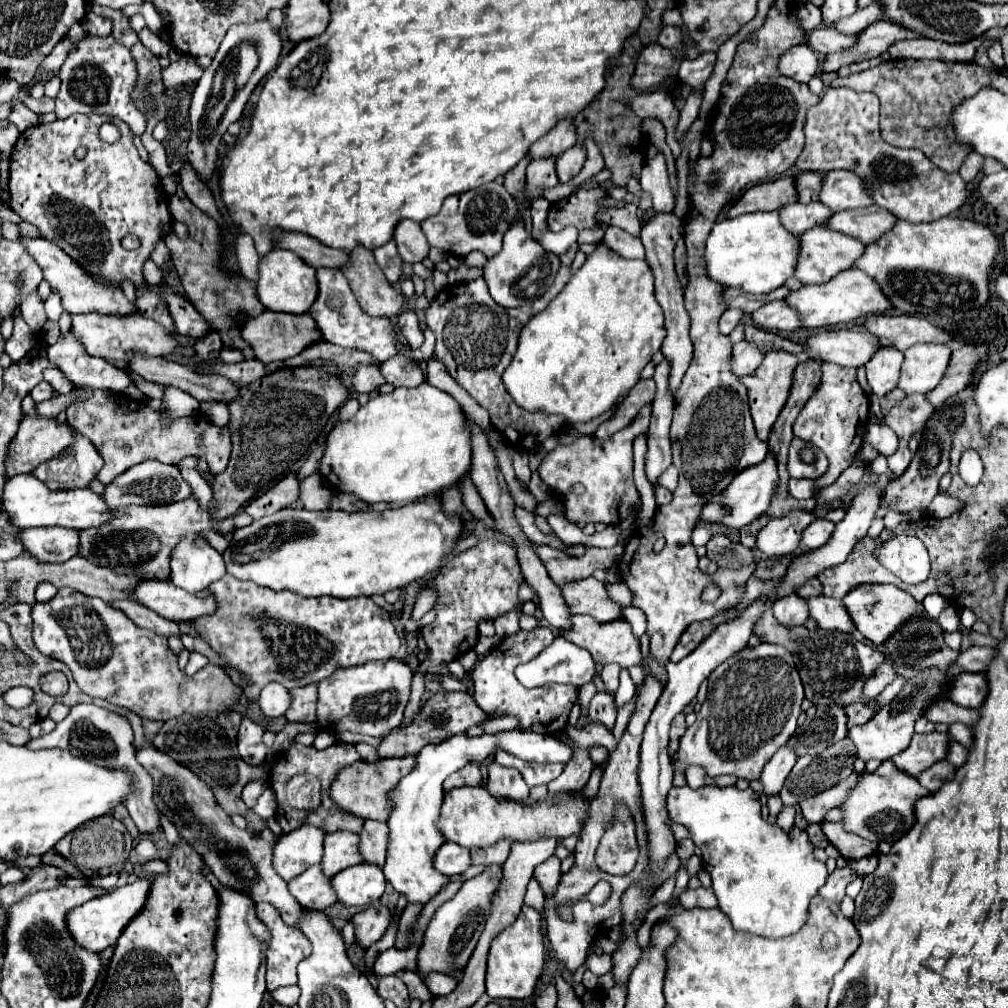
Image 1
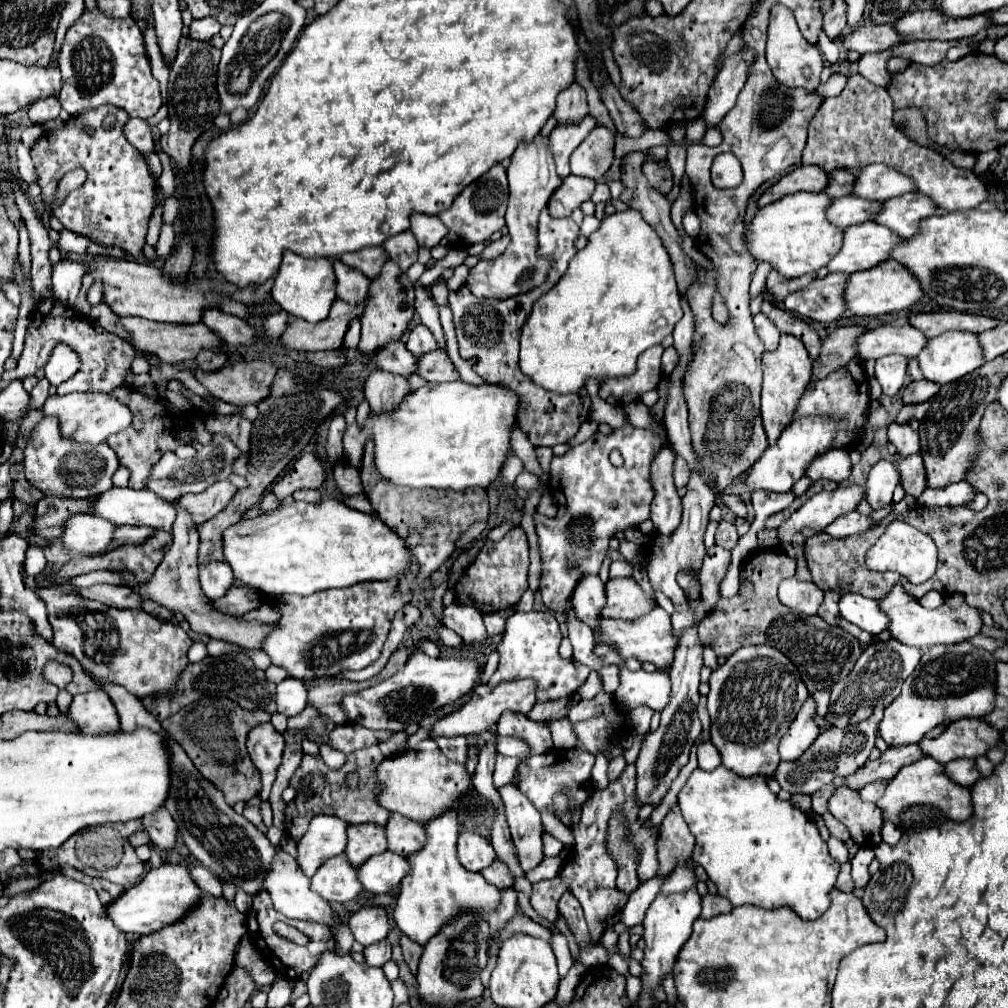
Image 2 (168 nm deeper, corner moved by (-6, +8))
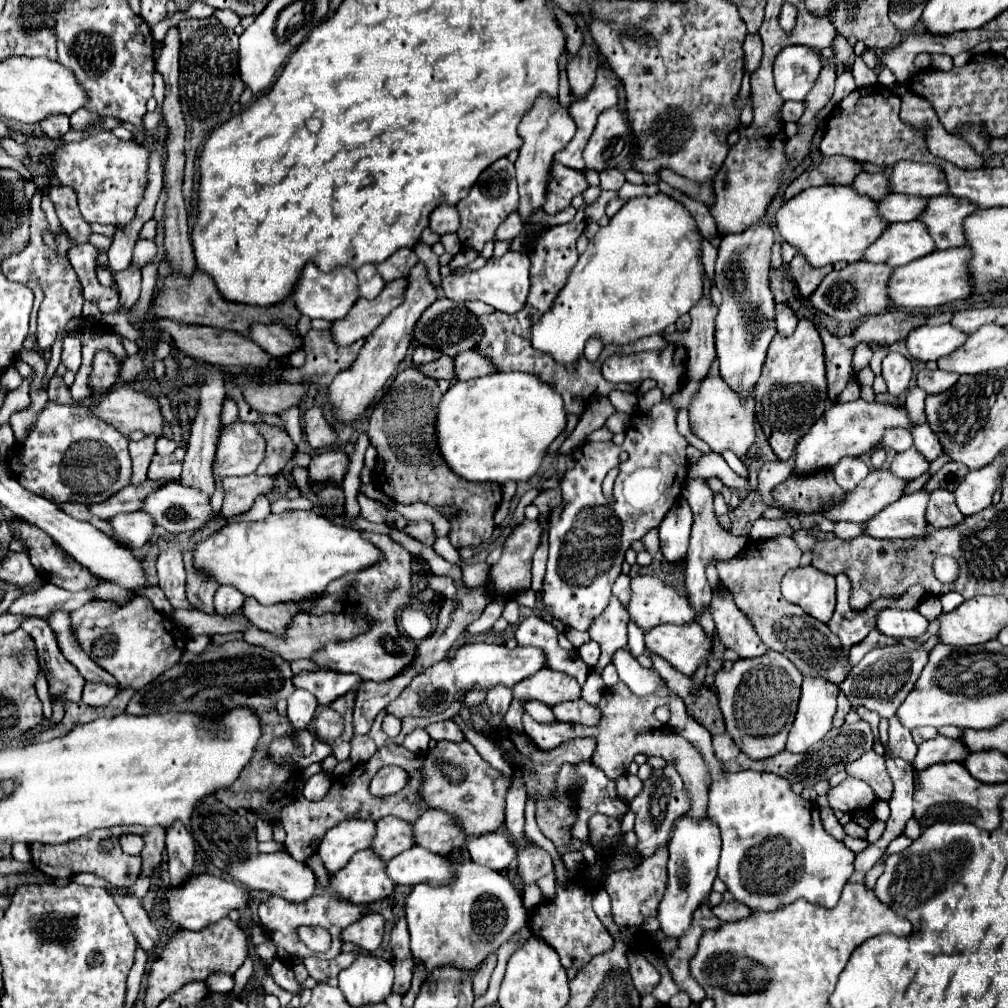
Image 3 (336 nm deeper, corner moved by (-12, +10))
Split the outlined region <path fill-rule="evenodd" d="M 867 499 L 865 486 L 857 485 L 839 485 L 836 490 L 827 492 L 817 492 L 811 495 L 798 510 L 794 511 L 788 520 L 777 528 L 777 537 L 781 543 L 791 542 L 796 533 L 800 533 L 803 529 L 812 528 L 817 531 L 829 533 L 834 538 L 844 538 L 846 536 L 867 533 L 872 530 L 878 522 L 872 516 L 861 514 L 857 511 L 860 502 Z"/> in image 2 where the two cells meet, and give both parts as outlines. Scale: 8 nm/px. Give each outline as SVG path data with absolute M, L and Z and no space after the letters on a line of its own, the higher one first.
M839 485L836 490L827 492L817 492L811 495L809 500L806 500L798 510L794 511L788 520L784 521L782 525L777 528L777 537L781 543L791 542L796 533L800 533L803 529L812 528L813 530L823 531L827 526L832 524L838 518L844 517L845 514L857 511L860 502L867 499L867 492L865 486L857 485Z
M855 511L838 518L823 531L829 533L834 538L844 538L846 536L867 533L869 530L872 530L876 524L878 524L878 522L876 522L872 516Z

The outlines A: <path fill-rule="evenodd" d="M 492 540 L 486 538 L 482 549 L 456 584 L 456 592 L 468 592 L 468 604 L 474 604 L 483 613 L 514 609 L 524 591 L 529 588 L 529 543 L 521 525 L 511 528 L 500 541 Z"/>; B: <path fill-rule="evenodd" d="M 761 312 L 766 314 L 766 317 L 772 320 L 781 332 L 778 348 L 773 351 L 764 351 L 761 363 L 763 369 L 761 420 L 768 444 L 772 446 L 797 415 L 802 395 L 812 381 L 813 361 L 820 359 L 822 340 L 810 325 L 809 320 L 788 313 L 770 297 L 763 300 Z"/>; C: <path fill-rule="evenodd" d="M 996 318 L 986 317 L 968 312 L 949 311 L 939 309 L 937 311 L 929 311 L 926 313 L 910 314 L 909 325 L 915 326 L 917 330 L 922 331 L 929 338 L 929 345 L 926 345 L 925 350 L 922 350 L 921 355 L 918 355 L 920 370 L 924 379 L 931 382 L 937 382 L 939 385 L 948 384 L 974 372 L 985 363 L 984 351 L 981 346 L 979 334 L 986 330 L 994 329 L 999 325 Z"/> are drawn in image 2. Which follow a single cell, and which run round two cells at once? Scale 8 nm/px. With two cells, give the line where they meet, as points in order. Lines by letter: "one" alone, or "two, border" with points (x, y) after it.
A: one
B: two, border (781, 333), (795, 335), (813, 360)
C: two, border (978, 335), (974, 331), (969, 330), (948, 330), (929, 339)

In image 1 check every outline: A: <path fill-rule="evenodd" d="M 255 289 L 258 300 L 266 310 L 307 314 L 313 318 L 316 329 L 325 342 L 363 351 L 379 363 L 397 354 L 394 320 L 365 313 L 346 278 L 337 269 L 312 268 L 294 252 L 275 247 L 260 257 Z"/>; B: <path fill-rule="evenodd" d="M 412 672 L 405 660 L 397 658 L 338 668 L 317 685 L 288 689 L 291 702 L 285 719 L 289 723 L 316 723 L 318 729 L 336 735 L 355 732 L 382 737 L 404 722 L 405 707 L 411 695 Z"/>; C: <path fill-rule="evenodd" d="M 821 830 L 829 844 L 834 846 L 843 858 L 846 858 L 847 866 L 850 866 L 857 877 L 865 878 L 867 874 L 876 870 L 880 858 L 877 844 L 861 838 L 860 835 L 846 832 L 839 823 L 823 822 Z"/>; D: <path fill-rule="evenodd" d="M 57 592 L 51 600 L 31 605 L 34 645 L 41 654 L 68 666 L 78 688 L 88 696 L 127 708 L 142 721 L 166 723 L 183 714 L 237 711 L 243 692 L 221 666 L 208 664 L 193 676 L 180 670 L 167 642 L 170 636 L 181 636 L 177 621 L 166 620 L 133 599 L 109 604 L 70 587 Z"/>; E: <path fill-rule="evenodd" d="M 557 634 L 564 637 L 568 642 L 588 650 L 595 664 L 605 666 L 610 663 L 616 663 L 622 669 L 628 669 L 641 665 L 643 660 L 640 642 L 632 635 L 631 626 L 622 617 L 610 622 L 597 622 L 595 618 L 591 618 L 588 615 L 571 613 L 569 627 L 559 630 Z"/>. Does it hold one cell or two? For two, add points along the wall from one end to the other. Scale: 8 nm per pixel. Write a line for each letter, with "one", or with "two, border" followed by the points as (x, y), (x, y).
A: two, border (316, 269), (316, 295), (305, 313)
B: two, border (317, 685), (316, 704), (315, 722)
C: two, border (876, 853), (862, 857), (848, 861)
D: two, border (110, 604), (121, 609), (141, 627), (167, 638)
E: one

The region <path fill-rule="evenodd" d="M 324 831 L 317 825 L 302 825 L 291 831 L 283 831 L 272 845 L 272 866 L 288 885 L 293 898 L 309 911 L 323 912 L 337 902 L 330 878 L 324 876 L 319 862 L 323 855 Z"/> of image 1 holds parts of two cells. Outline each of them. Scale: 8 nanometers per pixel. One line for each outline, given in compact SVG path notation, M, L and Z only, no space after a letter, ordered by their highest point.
M315 823L281 832L272 845L273 869L288 883L309 866L319 864L323 855L324 835Z
M319 864L309 866L304 873L297 874L288 881L287 885L290 894L306 909L306 912L323 912L337 902L330 878L324 876Z

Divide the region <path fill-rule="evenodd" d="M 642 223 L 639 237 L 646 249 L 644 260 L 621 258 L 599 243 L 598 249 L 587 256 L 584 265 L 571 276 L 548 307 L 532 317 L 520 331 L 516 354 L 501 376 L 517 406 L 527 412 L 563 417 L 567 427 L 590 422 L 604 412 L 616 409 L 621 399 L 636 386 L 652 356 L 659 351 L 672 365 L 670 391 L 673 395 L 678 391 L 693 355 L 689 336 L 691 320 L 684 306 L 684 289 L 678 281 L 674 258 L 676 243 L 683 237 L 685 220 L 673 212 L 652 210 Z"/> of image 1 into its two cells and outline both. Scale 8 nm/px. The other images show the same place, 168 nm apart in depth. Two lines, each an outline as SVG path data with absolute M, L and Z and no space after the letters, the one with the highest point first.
M651 211L642 222L641 236L642 244L646 249L646 262L652 270L655 297L663 310L665 319L665 338L661 345L661 351L665 359L672 365L669 378L669 387L673 395L678 391L682 377L690 366L693 355L693 345L689 336L691 320L684 306L684 289L678 281L675 271L674 249L678 240L683 237L685 220L675 216L673 212Z
M599 243L598 249L589 254L585 261L584 265L564 285L564 289L548 303L548 307L532 317L524 326L524 329L520 331L516 354L514 354L511 364L504 369L501 376L505 389L517 406L524 408L527 412L563 417L567 427L573 427L582 422L590 422L602 416L604 412L615 410L621 399L627 397L627 394L631 393L632 388L636 386L644 367L651 362L652 356L661 351L661 345L667 333L663 310L661 310L661 306L655 297L652 270L645 259L627 260L621 258L607 246Z

